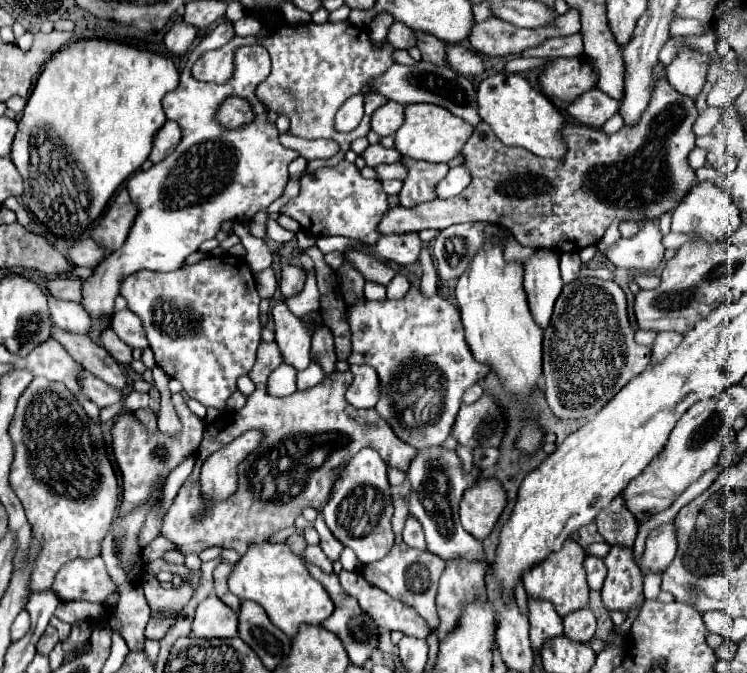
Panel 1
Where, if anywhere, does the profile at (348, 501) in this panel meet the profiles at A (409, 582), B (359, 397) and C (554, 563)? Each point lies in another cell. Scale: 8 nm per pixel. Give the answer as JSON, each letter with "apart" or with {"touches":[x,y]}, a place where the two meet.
{"A":{"touches":[393,533]},"B":"apart","C":"apart"}

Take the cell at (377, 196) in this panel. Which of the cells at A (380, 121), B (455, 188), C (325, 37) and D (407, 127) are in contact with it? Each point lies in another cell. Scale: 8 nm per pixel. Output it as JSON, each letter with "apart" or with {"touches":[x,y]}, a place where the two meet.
{"A":"apart","B":"apart","C":{"touches":[322,167]},"D":"apart"}

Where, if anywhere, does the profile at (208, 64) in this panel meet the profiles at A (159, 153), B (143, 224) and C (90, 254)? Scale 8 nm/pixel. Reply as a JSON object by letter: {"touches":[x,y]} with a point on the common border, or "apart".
{"A":"apart","B":{"touches":[216,49]},"C":"apart"}

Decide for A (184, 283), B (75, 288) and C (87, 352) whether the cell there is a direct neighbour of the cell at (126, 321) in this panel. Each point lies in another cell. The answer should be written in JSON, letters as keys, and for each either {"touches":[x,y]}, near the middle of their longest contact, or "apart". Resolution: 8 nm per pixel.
{"A":{"touches":[141,323]},"B":"apart","C":"apart"}

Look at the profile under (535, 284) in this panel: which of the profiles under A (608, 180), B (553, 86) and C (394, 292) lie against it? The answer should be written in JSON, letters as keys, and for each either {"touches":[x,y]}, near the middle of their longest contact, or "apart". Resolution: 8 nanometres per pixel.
{"A":{"touches":[548,248]},"B":"apart","C":"apart"}

